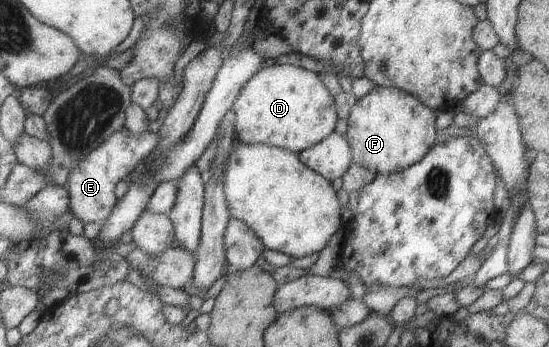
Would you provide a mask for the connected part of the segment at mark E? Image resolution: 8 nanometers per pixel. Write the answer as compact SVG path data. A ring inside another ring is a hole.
M125 126L105 138L96 150L92 150L84 160L80 160L72 168L72 172L68 172L65 186L68 188L69 213L82 223L102 223L106 220L116 204L113 192L116 182L126 181L134 166L156 146L158 138L160 138L159 131L130 134Z

